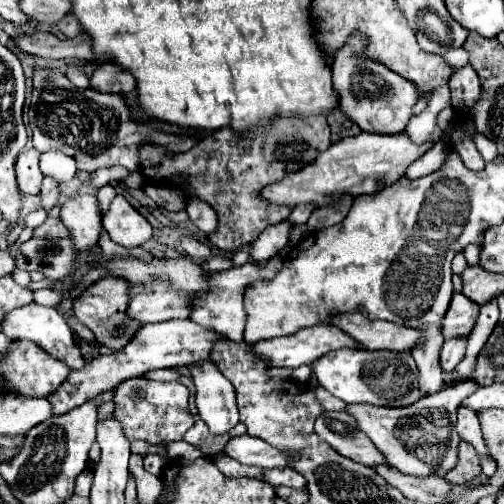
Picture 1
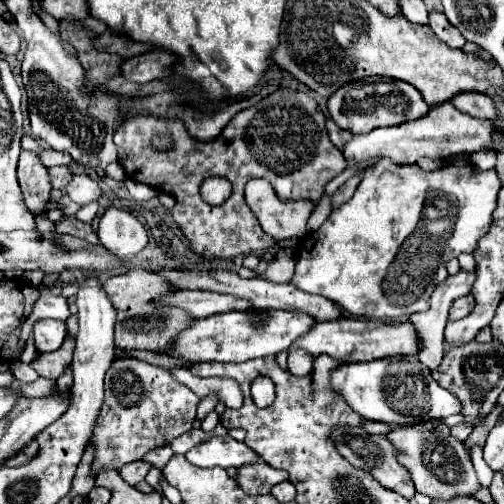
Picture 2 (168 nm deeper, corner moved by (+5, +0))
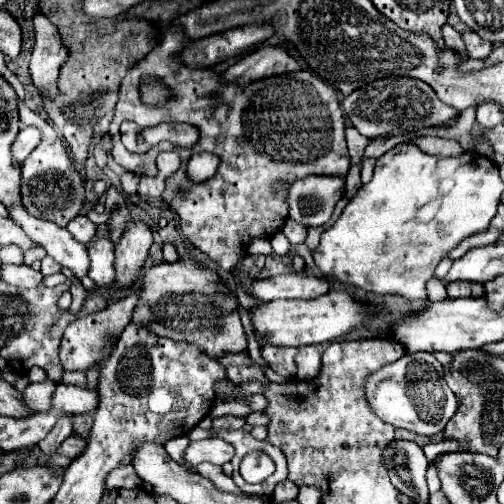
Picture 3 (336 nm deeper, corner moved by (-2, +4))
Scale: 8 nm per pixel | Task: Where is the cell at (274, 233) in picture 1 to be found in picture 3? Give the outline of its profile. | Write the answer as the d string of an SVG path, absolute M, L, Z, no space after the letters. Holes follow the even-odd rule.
M306 176L288 188L288 218L304 226L322 226L330 220L336 202L344 196L342 176Z

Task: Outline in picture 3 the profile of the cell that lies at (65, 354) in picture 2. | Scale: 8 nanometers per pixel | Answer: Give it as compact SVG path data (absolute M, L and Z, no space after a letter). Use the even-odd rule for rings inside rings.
M132 290L130 296L126 296L120 302L110 304L102 312L84 316L84 318L68 324L68 328L64 330L64 336L62 336L62 344L60 344L60 362L62 362L64 370L88 370L90 366L94 366L104 356L104 348L108 344L112 344L114 340L118 340L122 330L130 324L136 304L138 304L138 292Z

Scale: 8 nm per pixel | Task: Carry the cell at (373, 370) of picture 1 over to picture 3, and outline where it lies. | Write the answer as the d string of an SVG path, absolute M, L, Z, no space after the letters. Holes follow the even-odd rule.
M420 352L420 358L418 354L406 354L388 368L368 376L366 396L376 416L394 428L404 428L418 436L436 436L442 432L458 408L456 396L444 380L444 368L428 352Z

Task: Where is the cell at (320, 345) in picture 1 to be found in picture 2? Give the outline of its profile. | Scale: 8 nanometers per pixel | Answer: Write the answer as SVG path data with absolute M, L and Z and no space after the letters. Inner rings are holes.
M343 318L339 322L321 322L313 324L307 334L299 338L299 348L309 352L313 358L327 354L335 360L363 362L387 356L411 356L417 352L417 336L409 322L367 322Z

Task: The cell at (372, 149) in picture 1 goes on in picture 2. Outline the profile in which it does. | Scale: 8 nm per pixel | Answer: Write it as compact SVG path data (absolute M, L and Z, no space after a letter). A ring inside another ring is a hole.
M437 104L429 110L427 116L411 120L407 124L397 124L389 128L377 128L369 134L355 134L345 146L343 146L343 158L347 166L357 166L361 162L375 164L383 158L393 160L395 164L415 164L417 158L429 156L429 158L449 158L457 154L473 154L481 148L493 148L491 146L491 134L493 134L491 120L477 120L471 116L465 116L463 112L457 112L453 104Z

